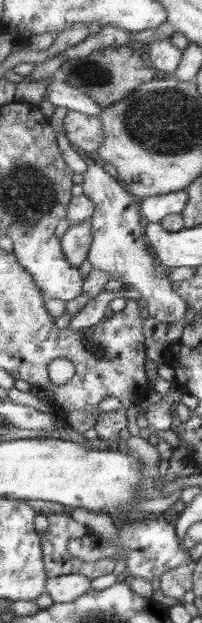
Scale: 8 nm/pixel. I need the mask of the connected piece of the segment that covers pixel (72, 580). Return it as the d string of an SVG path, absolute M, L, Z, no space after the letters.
M71 574L48 578L47 593L55 603L69 603L91 589L91 579L85 574Z

